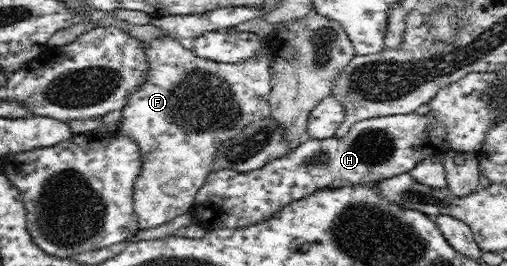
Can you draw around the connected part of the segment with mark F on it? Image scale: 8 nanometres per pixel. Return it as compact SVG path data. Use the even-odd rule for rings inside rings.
M164 35L142 44L148 60L148 77L124 105L117 131L132 138L140 148L142 171L134 182L132 205L139 219L139 229L152 229L191 210L196 193L214 170L217 147L223 141L238 135L246 124L270 116L271 60L274 51L264 50L243 62L222 63L196 57L193 48L187 49L174 38Z

